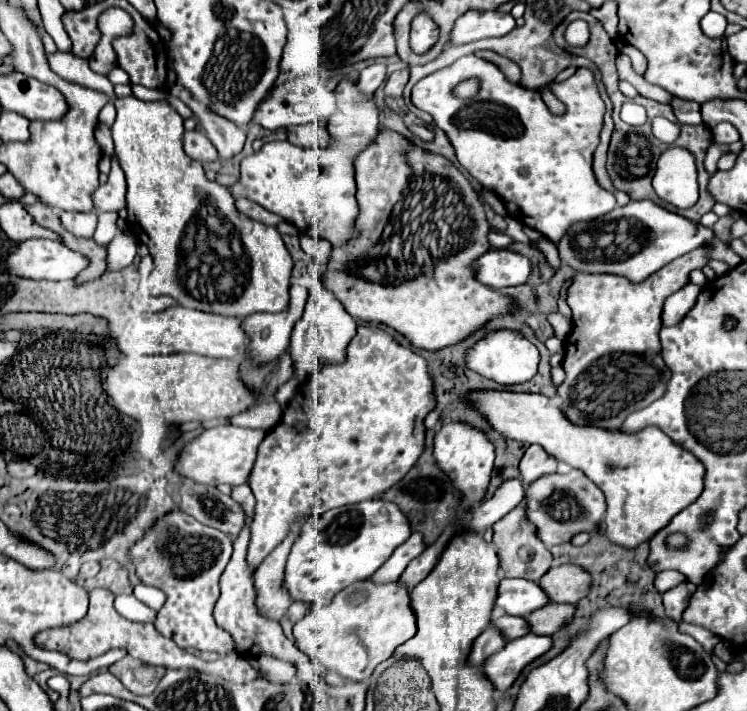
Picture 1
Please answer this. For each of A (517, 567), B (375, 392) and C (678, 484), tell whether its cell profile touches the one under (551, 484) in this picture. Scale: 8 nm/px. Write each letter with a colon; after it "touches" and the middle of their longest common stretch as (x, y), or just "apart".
A: touches (533, 528)
B: apart
C: touches (589, 479)

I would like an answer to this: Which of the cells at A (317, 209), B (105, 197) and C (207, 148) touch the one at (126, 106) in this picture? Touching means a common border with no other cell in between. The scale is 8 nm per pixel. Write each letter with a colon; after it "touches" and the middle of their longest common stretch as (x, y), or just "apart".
A: touches (231, 194)
B: touches (124, 177)
C: touches (186, 152)

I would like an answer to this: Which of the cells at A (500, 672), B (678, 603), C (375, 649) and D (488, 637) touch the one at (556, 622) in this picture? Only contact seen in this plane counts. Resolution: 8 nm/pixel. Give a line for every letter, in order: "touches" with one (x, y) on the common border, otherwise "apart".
A: touches (538, 634)
B: apart
C: apart
D: apart

